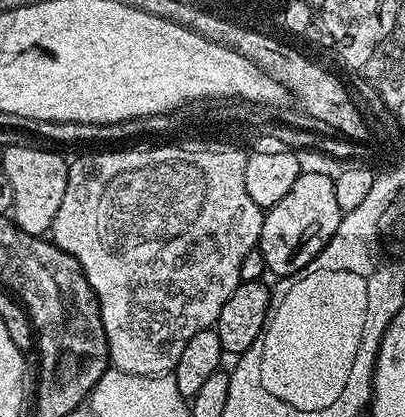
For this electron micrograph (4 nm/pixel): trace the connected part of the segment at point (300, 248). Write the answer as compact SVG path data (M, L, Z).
M317 173L300 175L291 190L265 211L257 249L262 251L267 271L278 278L300 272L332 240L343 213L336 204L333 178Z

